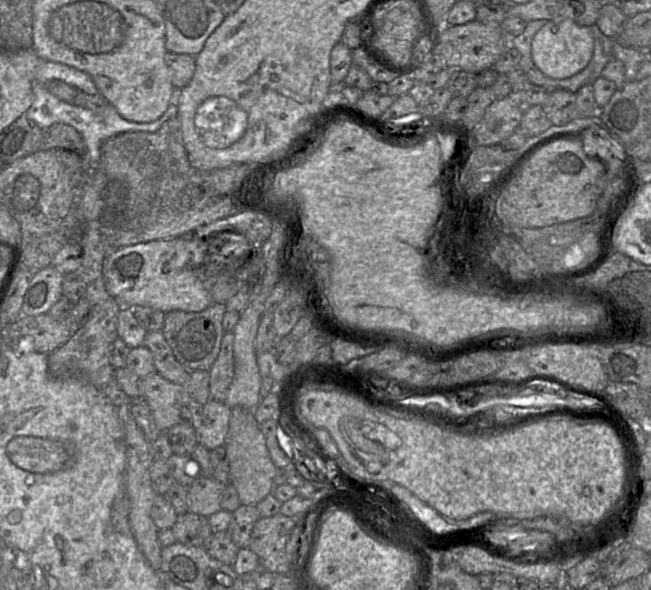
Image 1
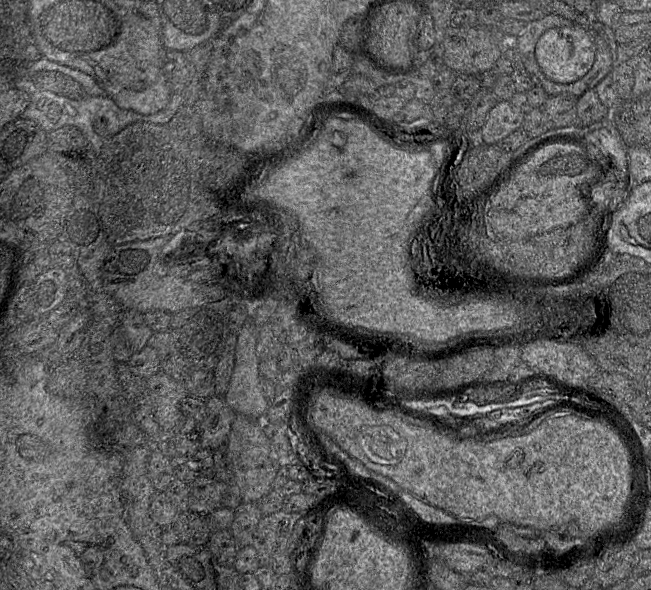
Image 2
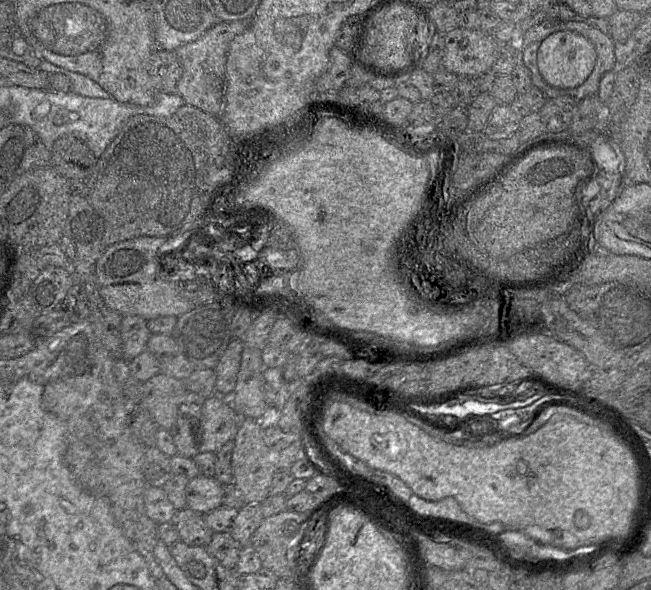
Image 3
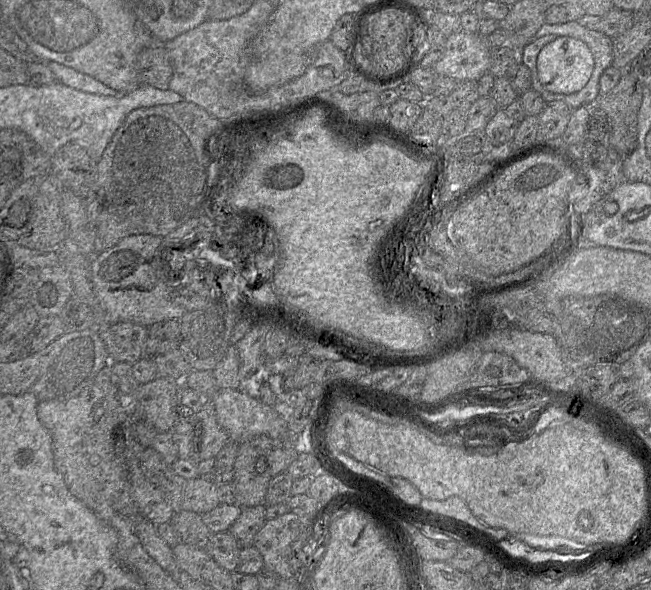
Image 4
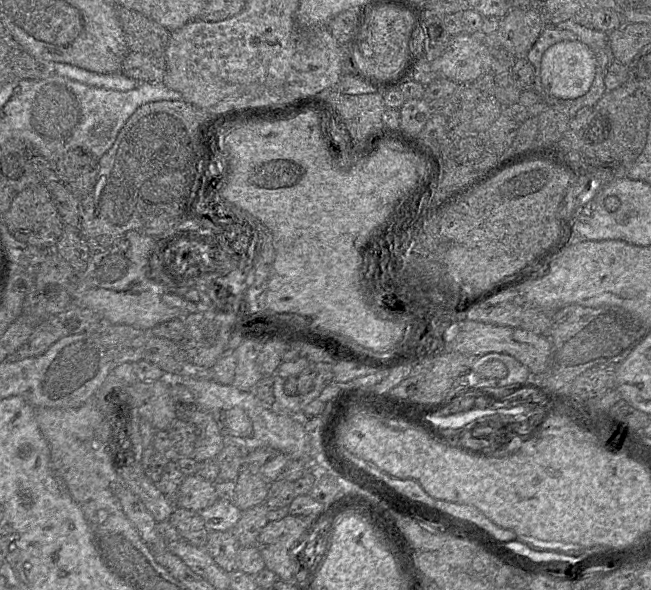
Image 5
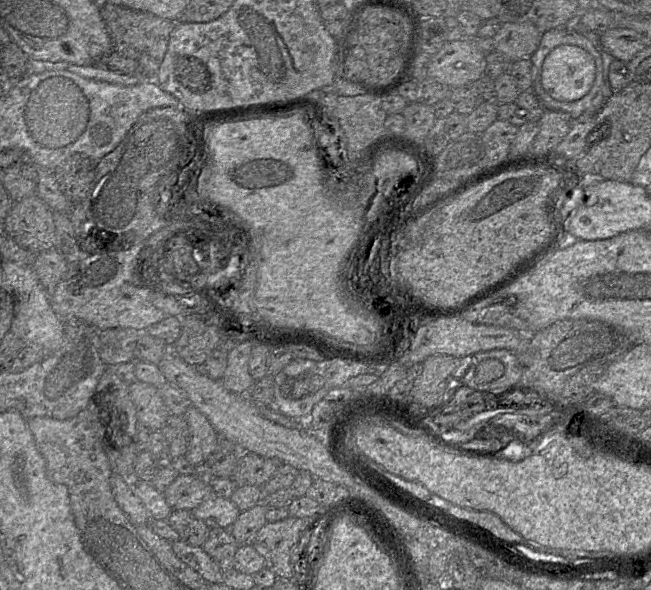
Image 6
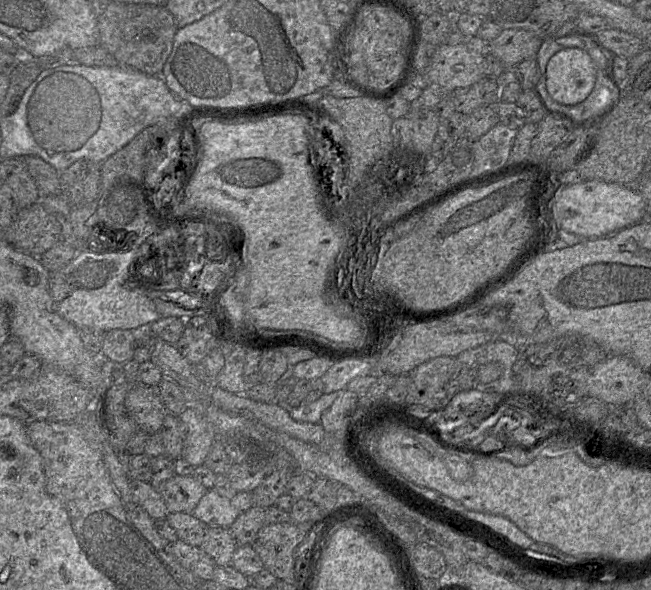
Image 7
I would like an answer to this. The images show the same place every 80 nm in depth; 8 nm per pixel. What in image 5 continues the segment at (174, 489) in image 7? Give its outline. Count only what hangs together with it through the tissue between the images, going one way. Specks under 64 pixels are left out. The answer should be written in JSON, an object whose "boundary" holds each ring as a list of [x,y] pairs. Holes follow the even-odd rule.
{"boundary":[[[188,475],[180,486],[174,507],[200,512],[212,506],[217,500],[214,483],[198,475]]]}

